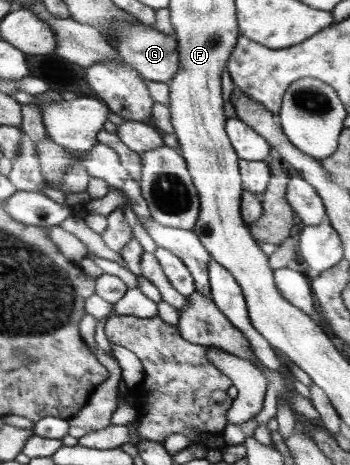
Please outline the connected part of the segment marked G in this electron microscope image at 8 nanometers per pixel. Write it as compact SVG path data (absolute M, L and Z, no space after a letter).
M128 25L118 30L118 48L116 51L126 64L138 71L144 80L170 82L178 71L178 52L175 36L168 36L154 30L149 25Z

